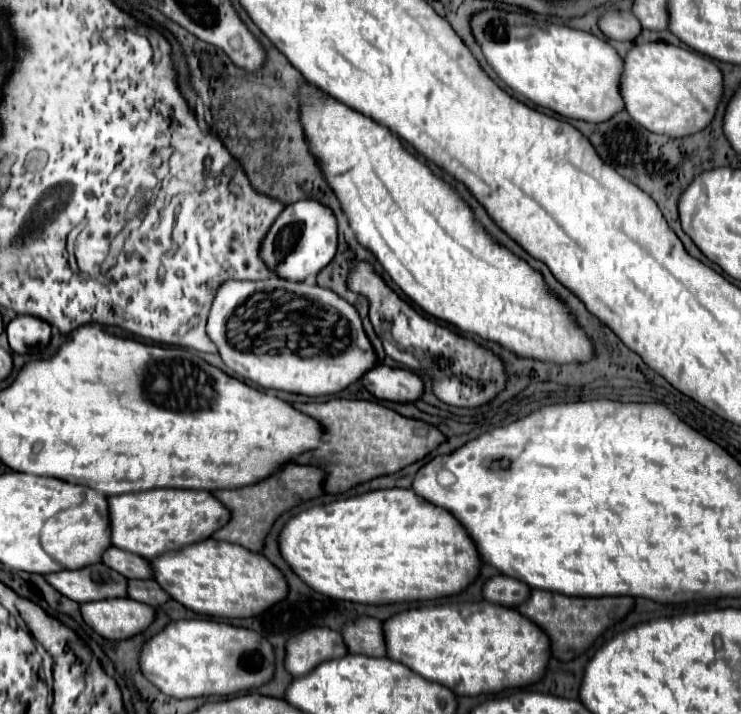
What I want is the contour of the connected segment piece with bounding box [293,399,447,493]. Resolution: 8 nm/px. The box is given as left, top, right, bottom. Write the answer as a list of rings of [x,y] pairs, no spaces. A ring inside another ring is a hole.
[[[331,399],[325,403],[293,403],[293,407],[317,419],[331,437],[329,443],[317,449],[317,465],[327,471],[327,493],[345,493],[357,483],[361,485],[373,477],[397,473],[407,465],[421,461],[437,445],[447,441],[437,427],[403,417],[397,411],[373,401]]]

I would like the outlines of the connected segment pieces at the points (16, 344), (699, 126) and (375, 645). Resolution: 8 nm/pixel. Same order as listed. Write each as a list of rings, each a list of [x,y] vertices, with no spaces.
[[[19,315],[15,317],[7,329],[9,345],[13,353],[29,353],[33,347],[47,347],[51,341],[51,327],[31,315]]]
[[[643,43],[643,45],[633,45],[633,49],[627,53],[627,57],[623,57],[623,61],[625,61],[625,71],[621,77],[621,95],[627,113],[639,125],[649,129],[651,133],[675,139],[699,133],[711,125],[719,101],[723,97],[723,73],[709,57],[667,43]]]
[[[363,617],[355,623],[345,623],[343,639],[349,653],[385,657],[385,641],[381,641],[381,621],[375,617]]]

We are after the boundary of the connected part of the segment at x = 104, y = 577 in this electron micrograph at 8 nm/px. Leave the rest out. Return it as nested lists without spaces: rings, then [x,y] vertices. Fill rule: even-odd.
[[[103,563],[89,565],[77,571],[59,571],[45,575],[45,579],[65,597],[85,603],[85,601],[101,601],[113,597],[127,597],[127,577],[109,569]]]

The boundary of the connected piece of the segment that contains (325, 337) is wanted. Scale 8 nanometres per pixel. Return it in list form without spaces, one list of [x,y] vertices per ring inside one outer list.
[[[225,281],[213,301],[207,333],[229,369],[265,389],[283,389],[309,397],[333,395],[359,381],[369,369],[373,369],[373,365],[377,365],[377,355],[353,305],[337,297],[331,289],[319,287],[311,281]]]

